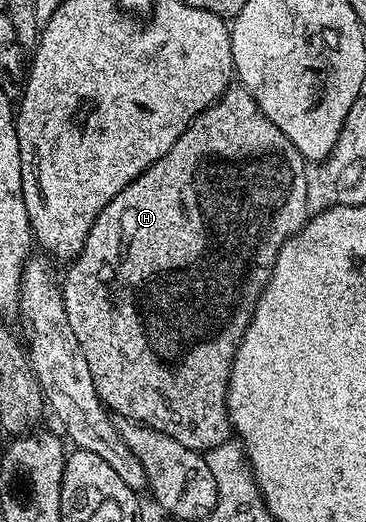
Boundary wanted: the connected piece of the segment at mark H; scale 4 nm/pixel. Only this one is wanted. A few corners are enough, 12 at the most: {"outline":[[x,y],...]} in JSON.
{"outline":[[233,85],[61,300],[114,416],[204,453],[306,159]]}

